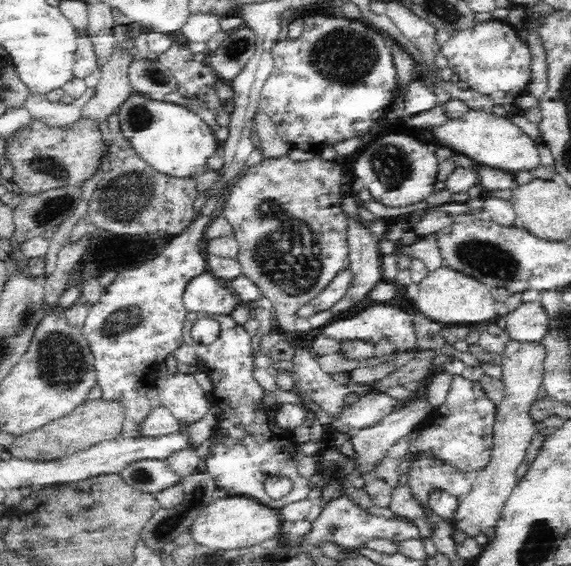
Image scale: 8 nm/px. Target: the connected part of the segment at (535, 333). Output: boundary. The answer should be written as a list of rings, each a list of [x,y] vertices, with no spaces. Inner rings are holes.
[[[539,301],[522,303],[506,320],[504,333],[520,343],[538,343],[548,331],[549,318]]]

